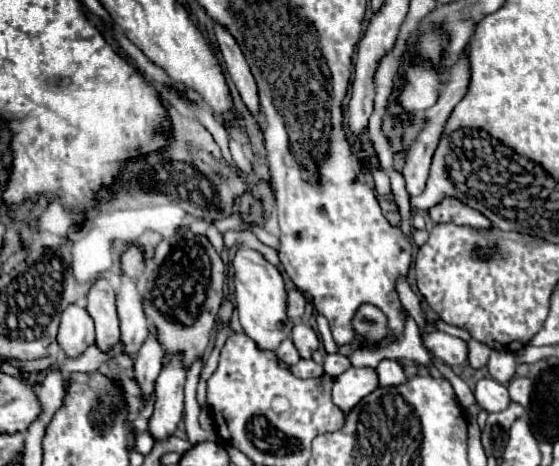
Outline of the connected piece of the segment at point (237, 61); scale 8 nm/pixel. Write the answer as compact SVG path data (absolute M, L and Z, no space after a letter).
M215 23L215 37L223 55L223 61L227 65L227 71L235 83L235 87L241 93L243 103L249 107L249 111L259 119L259 99L257 99L257 87L255 87L255 79L249 71L249 65L243 57L243 51L239 49L235 37L229 33L229 29L225 29L223 25Z

